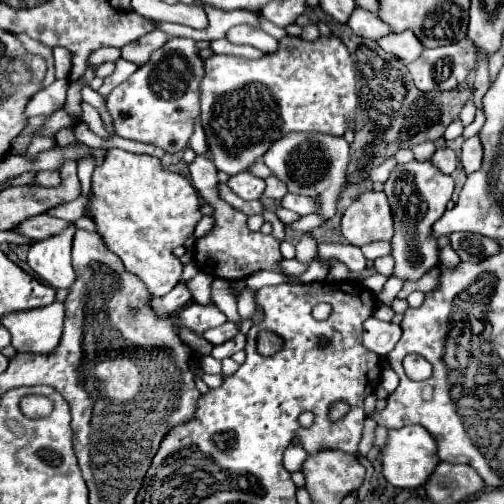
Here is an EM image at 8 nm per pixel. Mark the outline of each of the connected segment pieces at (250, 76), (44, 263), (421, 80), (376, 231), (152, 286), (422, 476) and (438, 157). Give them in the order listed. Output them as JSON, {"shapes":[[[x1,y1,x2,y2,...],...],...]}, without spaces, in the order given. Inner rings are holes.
{"shapes":[[[330,35,320,37,314,43,308,43,300,37,284,37,280,39,280,47,272,55,262,55,260,59,242,59,228,55,214,55,204,61,206,77,202,81,202,97,200,97,200,123,206,133,210,161,216,169,238,175,248,171,256,161,260,161,266,151,282,139,286,133,328,133,328,135,344,135,348,121,354,125,356,113,356,75,352,67,350,53,346,45]],[[68,227,64,233,36,241,28,251,28,265,38,275,38,279,54,289,68,289,74,279,74,267,70,259,74,227]],[[466,37,446,47,424,49,408,71,420,91,450,91,470,75,474,63,476,45]],[[382,191,364,193,346,209,342,217,342,235,356,247,374,241,390,241,392,211]],[[110,149,104,159,104,165,98,165,94,169,90,215,98,227,98,233,104,237,108,249,122,259,126,269,146,283,148,291,154,297,164,297,180,281,182,263,178,257,172,255,172,249,182,245,186,237,194,233,198,221,202,219,198,207,200,199,190,181,180,173,166,171,160,165,160,159,156,157,136,155,122,149]],[[408,425,408,427,388,431,388,441,380,455,382,455,384,479,390,485,400,487,400,489,414,489,414,487,424,485,440,461,436,457,436,441,432,441,432,437,428,435,428,431,422,425]],[[436,149,436,153,432,155,432,159,430,159,430,163,434,165,434,167,438,167,444,175,452,175,454,171,456,171,456,167,458,167,458,157,456,157,456,153,452,151,452,149]]]}

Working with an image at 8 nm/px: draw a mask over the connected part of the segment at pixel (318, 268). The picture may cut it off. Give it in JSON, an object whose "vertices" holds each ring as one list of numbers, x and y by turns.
{"vertices":[[312,262,306,273,302,274,300,277,296,277,300,282,314,283,314,282,322,282,328,275,328,267,326,265,320,265,320,263]]}

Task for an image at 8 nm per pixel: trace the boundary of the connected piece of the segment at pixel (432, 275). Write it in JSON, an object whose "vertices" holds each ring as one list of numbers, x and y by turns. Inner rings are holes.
{"vertices":[[434,267,430,273,426,273,420,281,408,281,408,283,404,283,404,287,402,287,402,291,398,293,398,299,406,299,410,293,414,293,414,291,422,291,422,293,430,293,430,291,434,291,438,285,440,285,440,269,438,267]]}

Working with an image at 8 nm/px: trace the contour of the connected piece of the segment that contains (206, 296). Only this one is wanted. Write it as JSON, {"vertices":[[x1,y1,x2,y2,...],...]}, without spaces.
{"vertices":[[198,273,194,279,188,281,188,289,194,295,194,301,198,305,214,305,212,301,212,277,208,273]]}

